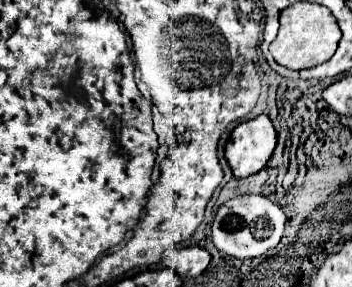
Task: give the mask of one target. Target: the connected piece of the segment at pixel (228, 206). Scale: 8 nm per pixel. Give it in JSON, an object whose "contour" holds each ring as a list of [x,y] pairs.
{"contour":[[[253,193],[239,195],[219,207],[215,221],[211,225],[213,243],[219,251],[223,251],[231,257],[253,259],[253,257],[267,253],[269,249],[277,247],[277,243],[283,237],[285,221],[287,221],[285,213],[271,199],[267,199],[263,195],[253,195]]]}

